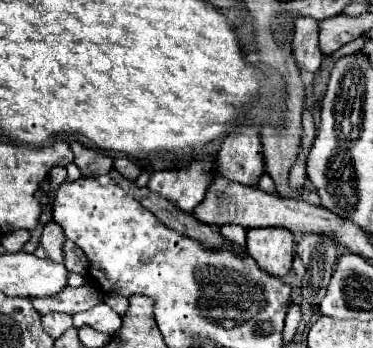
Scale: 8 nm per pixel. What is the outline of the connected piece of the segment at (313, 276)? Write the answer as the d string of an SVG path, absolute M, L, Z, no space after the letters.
M307 233L295 245L295 253L299 253L307 269L301 283L301 297L311 305L319 305L319 301L325 297L333 267L337 257L343 253L343 247L331 237Z

